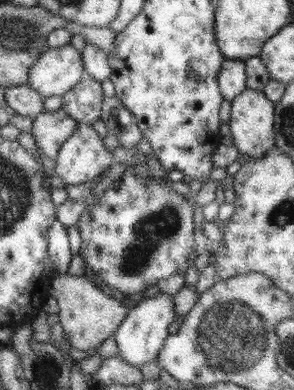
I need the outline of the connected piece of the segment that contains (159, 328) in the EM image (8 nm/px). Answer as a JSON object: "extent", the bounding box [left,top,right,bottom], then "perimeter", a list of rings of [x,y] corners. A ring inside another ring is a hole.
{"extent":[114,293,180,366],"perimeter":[[[158,293],[156,297],[143,296],[138,299],[138,304],[129,308],[119,329],[115,332],[114,338],[118,345],[118,355],[124,362],[132,366],[144,366],[148,362],[156,360],[159,356],[164,341],[169,335],[168,326],[180,317],[174,312],[174,295]]]}

